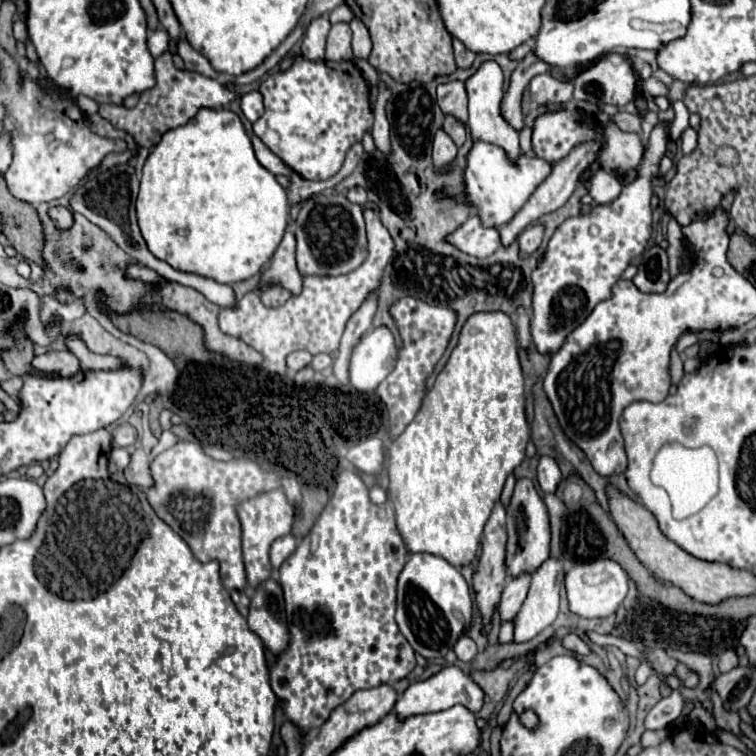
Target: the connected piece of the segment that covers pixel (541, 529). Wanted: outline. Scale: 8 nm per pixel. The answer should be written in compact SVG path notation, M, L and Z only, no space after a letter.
M517 479L517 483L515 483L515 491L513 491L511 503L507 507L507 533L509 533L509 541L507 541L509 575L515 577L515 573L523 573L523 569L531 569L531 573L535 573L535 569L551 553L551 549L549 549L551 535L549 535L547 507L545 507L543 499L539 497L531 479Z

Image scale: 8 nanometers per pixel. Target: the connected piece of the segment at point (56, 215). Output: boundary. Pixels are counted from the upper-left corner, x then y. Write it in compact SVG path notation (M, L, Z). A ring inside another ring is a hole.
M51 207L49 209L49 217L55 221L55 227L57 229L69 229L73 227L73 213L67 209L67 207Z

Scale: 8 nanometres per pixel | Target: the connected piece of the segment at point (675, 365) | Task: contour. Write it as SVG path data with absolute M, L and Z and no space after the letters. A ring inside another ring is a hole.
M671 353L671 379L673 383L679 383L683 377L683 361L679 357L679 353Z

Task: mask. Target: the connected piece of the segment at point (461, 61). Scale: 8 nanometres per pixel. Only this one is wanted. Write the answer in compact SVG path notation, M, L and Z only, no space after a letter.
M453 37L453 51L455 51L455 63L457 63L457 67L467 69L467 67L473 63L473 59L475 59L475 53L469 51L469 49L467 49L459 39L455 39L455 37Z

